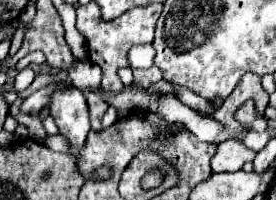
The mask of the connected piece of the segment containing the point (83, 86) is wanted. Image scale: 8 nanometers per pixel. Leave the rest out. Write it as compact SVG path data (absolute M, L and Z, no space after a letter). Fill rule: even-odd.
M91 61L76 62L67 72L72 84L82 91L101 87L101 68Z

